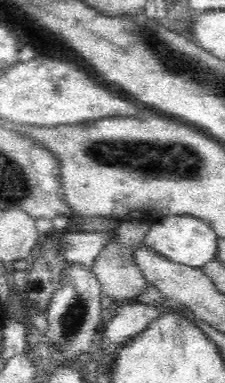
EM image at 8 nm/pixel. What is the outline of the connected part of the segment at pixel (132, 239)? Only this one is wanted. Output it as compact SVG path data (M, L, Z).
M130 218L122 220L116 229L115 237L95 258L91 271L95 279L100 283L104 297L112 296L116 300L138 300L139 294L147 287L148 280L144 278L134 257L130 254L131 248L142 246L143 238L151 224L146 220Z

